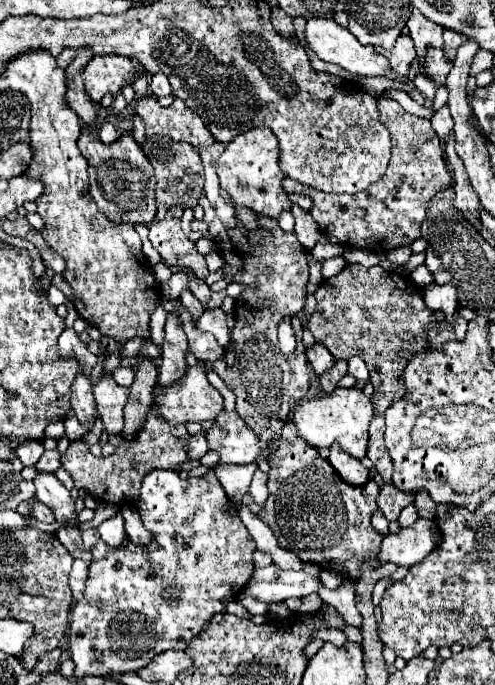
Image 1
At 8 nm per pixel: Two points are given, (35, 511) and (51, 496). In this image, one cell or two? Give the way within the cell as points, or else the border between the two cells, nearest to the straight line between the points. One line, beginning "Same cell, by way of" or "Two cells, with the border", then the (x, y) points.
Two cells, with the border (37, 499), (40, 500), (41, 503), (44, 503), (50, 510), (52, 510), (55, 521)

